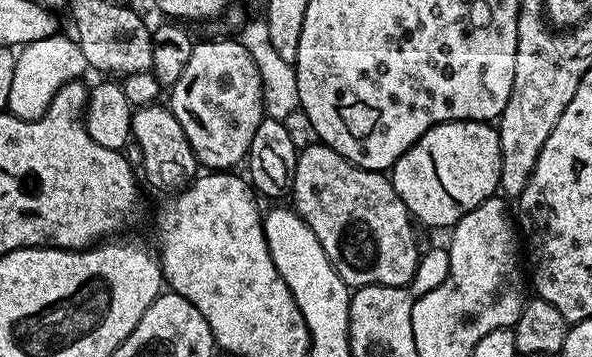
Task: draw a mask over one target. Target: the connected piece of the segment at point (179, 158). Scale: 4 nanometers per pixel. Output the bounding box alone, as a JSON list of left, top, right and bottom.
[132,104,199,192]

